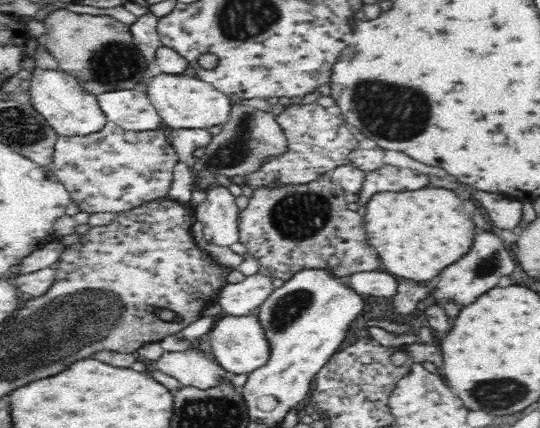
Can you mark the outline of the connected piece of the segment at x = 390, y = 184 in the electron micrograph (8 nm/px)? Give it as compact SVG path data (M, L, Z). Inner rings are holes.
M384 165L378 170L365 174L363 185L357 197L357 212L361 217L362 228L365 226L364 214L367 204L373 196L385 192L401 194L401 192L417 192L431 186L429 176L421 172L411 170L408 167Z

